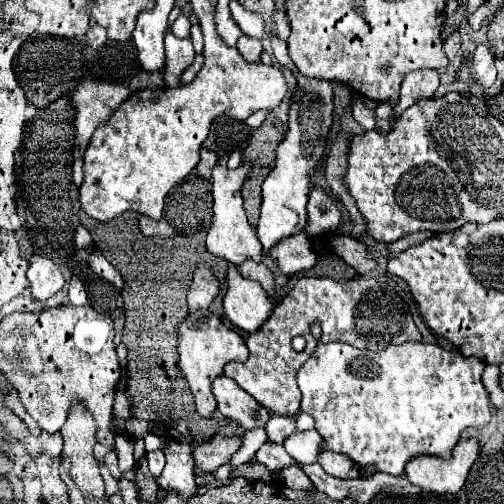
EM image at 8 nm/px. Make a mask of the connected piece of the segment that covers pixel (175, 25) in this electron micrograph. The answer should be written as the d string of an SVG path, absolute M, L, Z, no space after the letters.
M180 14L180 16L172 22L170 32L172 32L176 38L188 38L188 36L190 36L190 20L188 20L188 16Z

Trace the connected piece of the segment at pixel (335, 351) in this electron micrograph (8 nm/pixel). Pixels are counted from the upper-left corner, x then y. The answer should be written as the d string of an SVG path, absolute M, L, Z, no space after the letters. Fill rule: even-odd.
M330 342L330 344L318 344L314 354L304 362L304 366L298 370L296 374L296 382L298 388L302 390L302 406L300 410L310 414L314 418L314 428L318 430L318 434L322 436L322 450L332 450L332 452L340 452L346 454L354 464L358 466L374 466L380 472L388 472L392 476L402 476L404 474L404 466L416 458L416 456L438 456L438 458L450 458L452 448L456 446L456 442L460 440L460 434L466 428L472 426L486 426L490 420L490 400L488 400L488 392L482 386L482 372L484 372L484 362L480 362L478 358L466 358L460 352L448 352L444 348L440 348L438 344L426 344L426 342L406 342L406 344L390 344L388 348L380 350L380 352L372 352L372 350L360 350L354 348L350 344L342 344L342 342Z

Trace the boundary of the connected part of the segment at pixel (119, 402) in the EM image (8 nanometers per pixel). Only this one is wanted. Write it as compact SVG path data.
M118 390L118 392L116 392L116 400L114 400L114 416L116 416L118 420L128 420L128 418L132 418L130 402L128 402L128 396L124 394L124 390Z

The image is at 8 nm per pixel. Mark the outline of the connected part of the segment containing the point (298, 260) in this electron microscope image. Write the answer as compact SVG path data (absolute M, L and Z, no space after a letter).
M306 232L276 242L268 252L264 252L264 256L270 256L284 276L294 276L296 272L308 270L316 264L316 254L310 248Z

